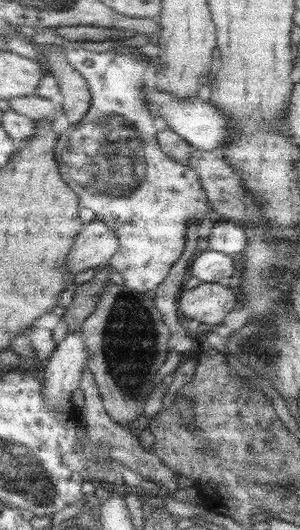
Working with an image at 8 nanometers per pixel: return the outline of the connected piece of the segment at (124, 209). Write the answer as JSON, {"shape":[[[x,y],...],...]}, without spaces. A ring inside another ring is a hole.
{"shape":[[[117,47],[101,53],[83,48],[59,48],[59,51],[65,53],[65,61],[69,61],[69,65],[83,75],[91,99],[89,110],[82,121],[75,125],[70,124],[65,132],[58,135],[54,159],[59,164],[59,174],[69,187],[75,187],[75,193],[79,195],[79,205],[91,209],[95,219],[111,226],[117,234],[119,249],[115,256],[109,259],[108,265],[115,271],[120,283],[137,293],[156,290],[184,253],[187,244],[185,232],[189,224],[195,222],[197,234],[207,240],[216,220],[208,207],[199,175],[188,166],[170,159],[158,145],[158,132],[154,127],[157,109],[145,99],[147,95],[143,93],[143,85],[147,84],[143,75],[149,67],[149,56],[132,47]]]}

